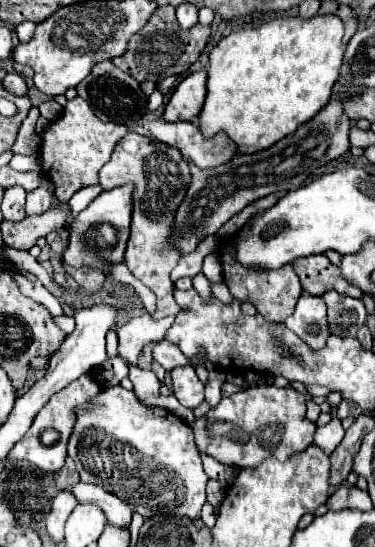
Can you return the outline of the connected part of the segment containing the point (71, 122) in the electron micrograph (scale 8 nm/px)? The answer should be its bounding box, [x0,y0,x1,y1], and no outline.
[40,96,128,202]

